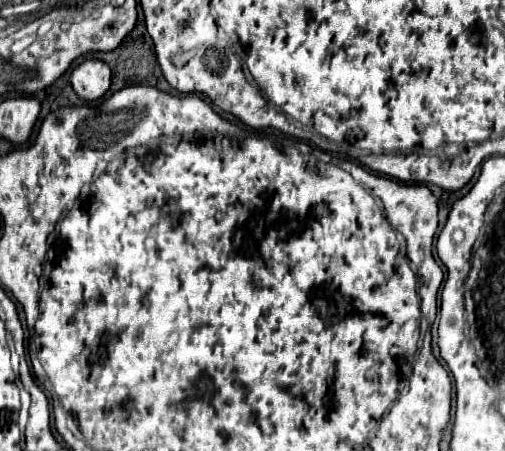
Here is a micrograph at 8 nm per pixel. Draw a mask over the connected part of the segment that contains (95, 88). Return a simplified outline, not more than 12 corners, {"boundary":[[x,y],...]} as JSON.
{"boundary":[[85,60],[71,72],[79,98],[95,102],[111,86],[101,60]]}

